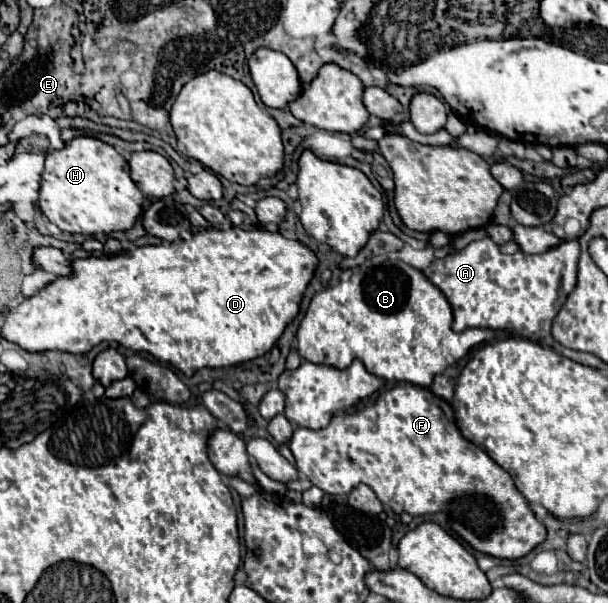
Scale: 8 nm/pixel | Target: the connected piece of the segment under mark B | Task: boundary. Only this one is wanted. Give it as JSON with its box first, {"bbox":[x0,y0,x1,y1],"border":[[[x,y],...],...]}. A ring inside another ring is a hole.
{"bbox":[297,258,497,388],"border":[[[391,258],[379,266],[369,268],[367,272],[355,272],[349,280],[339,282],[337,286],[313,296],[307,314],[297,330],[299,354],[309,362],[329,364],[337,368],[345,368],[351,364],[351,360],[359,358],[365,368],[377,378],[411,382],[415,386],[429,388],[437,374],[443,374],[473,346],[497,338],[495,330],[485,328],[469,328],[457,334],[451,330],[451,322],[453,312],[445,294],[433,282],[429,282],[429,278],[421,270],[409,266],[403,260]]]}

